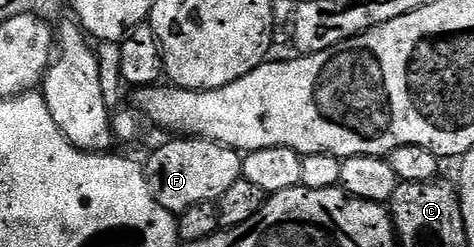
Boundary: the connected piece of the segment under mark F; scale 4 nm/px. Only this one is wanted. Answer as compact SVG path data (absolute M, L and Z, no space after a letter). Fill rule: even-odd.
M169 138L166 144L161 144L149 156L149 161L144 161L147 186L151 186L151 194L159 206L163 206L169 212L180 214L186 212L191 206L211 204L217 201L235 181L242 179L241 161L242 153L236 148L229 148L226 144L220 144L214 140L202 140L200 138Z

